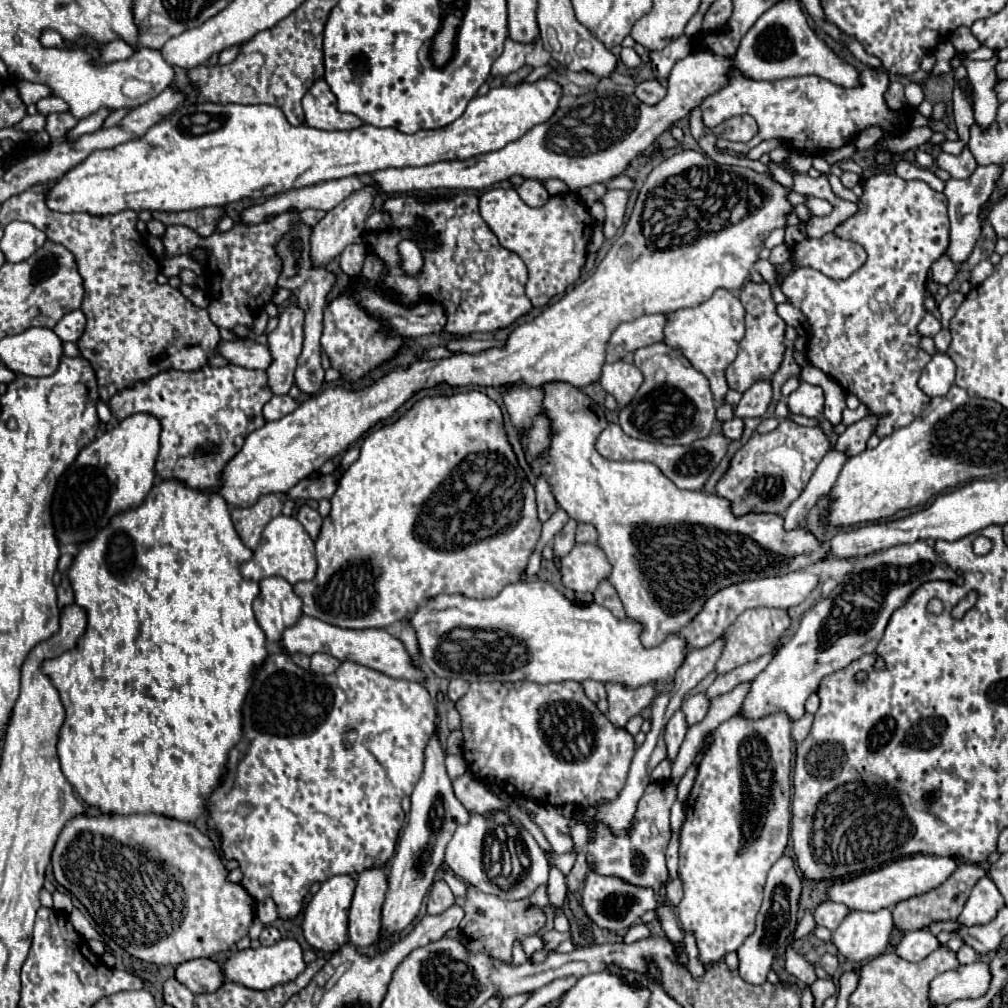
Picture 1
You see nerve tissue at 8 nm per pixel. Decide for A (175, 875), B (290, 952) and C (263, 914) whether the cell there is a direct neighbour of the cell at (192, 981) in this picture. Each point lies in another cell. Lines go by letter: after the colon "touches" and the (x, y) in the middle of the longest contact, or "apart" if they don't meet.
A: touches (192, 959)
B: touches (223, 973)
C: apart

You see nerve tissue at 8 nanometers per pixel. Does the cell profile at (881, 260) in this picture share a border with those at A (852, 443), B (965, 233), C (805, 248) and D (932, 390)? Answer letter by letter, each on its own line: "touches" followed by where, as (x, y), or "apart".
A: touches (876, 420)
B: touches (948, 220)
C: touches (847, 276)
D: touches (920, 377)

